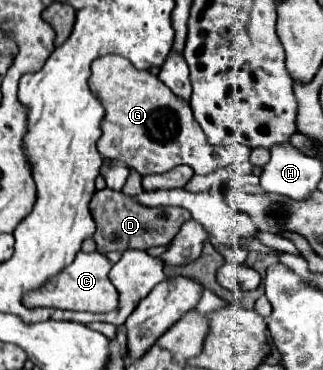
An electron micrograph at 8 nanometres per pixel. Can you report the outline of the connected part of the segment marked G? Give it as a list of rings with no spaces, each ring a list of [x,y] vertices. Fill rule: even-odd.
[[[120,55],[98,57],[92,63],[88,85],[106,111],[102,119],[102,137],[98,139],[98,151],[104,159],[122,161],[140,175],[166,173],[178,165],[192,167],[196,175],[208,175],[220,167],[248,161],[248,147],[210,145],[204,131],[198,127],[190,105],[174,97],[156,75],[136,69]]]

